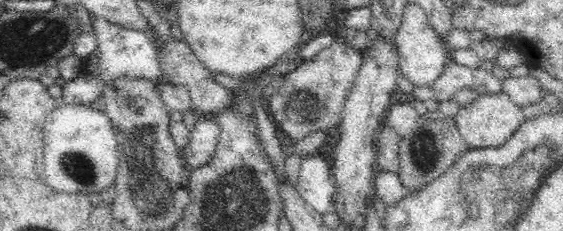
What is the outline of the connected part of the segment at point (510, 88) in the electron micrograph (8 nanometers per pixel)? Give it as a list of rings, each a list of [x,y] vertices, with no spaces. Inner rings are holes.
[[[514,73],[502,80],[502,92],[521,108],[524,105],[541,103],[544,91],[540,80],[532,75]]]

